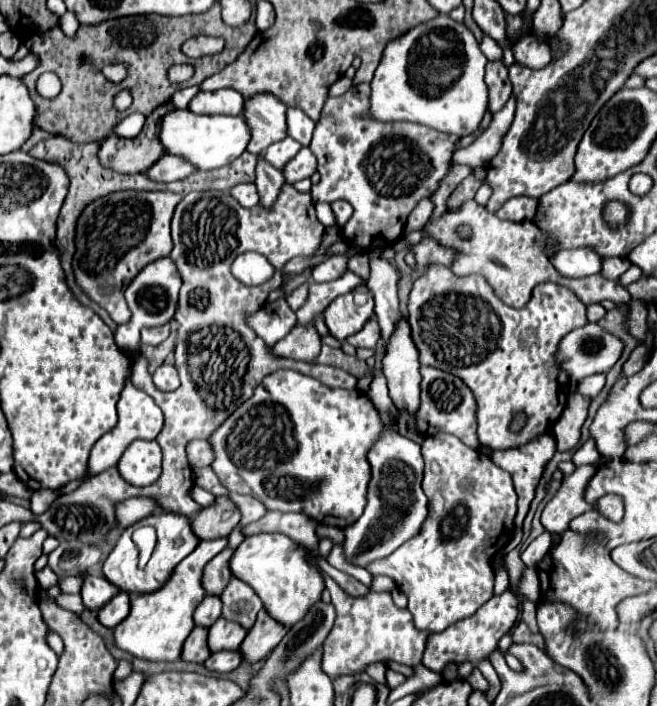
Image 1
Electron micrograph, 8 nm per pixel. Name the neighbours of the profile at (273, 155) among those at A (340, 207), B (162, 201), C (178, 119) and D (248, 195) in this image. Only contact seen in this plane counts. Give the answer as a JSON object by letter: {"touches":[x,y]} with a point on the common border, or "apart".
{"A":"apart","B":"apart","C":"apart","D":"apart"}

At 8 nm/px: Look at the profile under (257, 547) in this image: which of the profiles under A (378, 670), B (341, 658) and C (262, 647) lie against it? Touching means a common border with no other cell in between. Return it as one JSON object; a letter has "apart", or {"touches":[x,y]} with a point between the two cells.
{"A":"apart","B":{"touches":[322,578]},"C":{"touches":[274,619]}}

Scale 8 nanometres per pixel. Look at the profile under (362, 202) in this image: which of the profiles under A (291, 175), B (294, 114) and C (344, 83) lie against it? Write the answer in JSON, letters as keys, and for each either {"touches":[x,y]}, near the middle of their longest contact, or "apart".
{"A":{"touches":[314,156]},"B":{"touches":[312,133]},"C":{"touches":[341,94]}}

